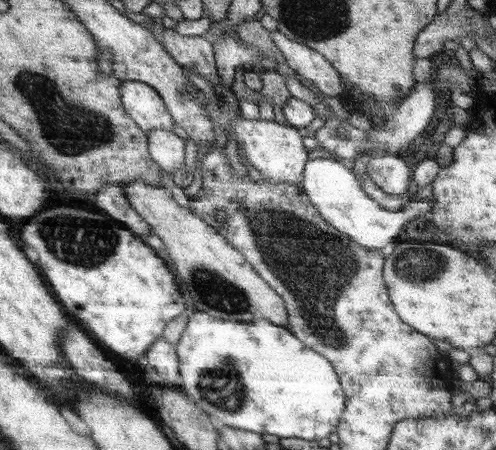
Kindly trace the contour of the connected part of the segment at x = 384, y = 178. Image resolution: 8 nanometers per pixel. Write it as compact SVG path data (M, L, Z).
M387 154L366 160L367 176L388 194L402 194L409 190L410 168L398 154Z

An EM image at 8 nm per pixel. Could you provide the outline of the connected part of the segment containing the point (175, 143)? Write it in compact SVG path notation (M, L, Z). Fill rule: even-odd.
M156 130L146 134L151 158L159 163L160 168L173 175L184 166L186 140L173 131Z

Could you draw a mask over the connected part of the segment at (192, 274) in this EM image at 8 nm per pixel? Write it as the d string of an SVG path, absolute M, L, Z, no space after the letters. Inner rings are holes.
M141 181L123 184L123 188L130 206L164 241L173 266L176 266L176 274L184 281L184 288L188 286L186 292L190 292L194 306L200 312L240 322L264 319L286 327L288 314L284 298L256 273L247 256L228 242L228 238L220 234L216 227L174 202L172 194L165 188L154 188Z

